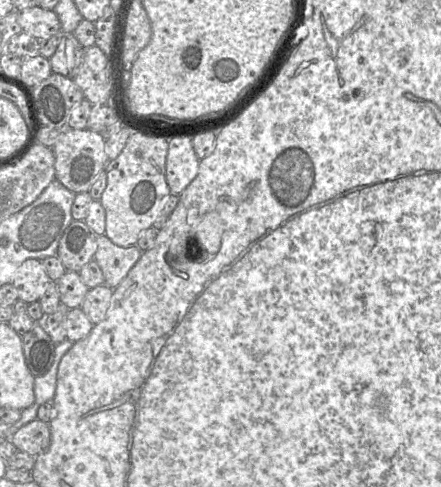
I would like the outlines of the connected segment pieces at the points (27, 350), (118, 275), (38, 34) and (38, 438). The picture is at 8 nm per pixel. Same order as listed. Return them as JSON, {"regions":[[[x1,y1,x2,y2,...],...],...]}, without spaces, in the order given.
{"regions":[[[39,325,21,336,25,363,34,377,48,372,55,358,57,344]],[[97,236,97,249,94,260,104,275,106,286,114,289,127,276,141,257,142,251,136,246,115,245,107,236]],[[40,6,21,10,18,13,18,22,27,34,37,39,48,39,61,34,61,23,53,10]],[[36,419,19,428,10,441,19,451,37,457,48,449,51,431,47,423]]]}

